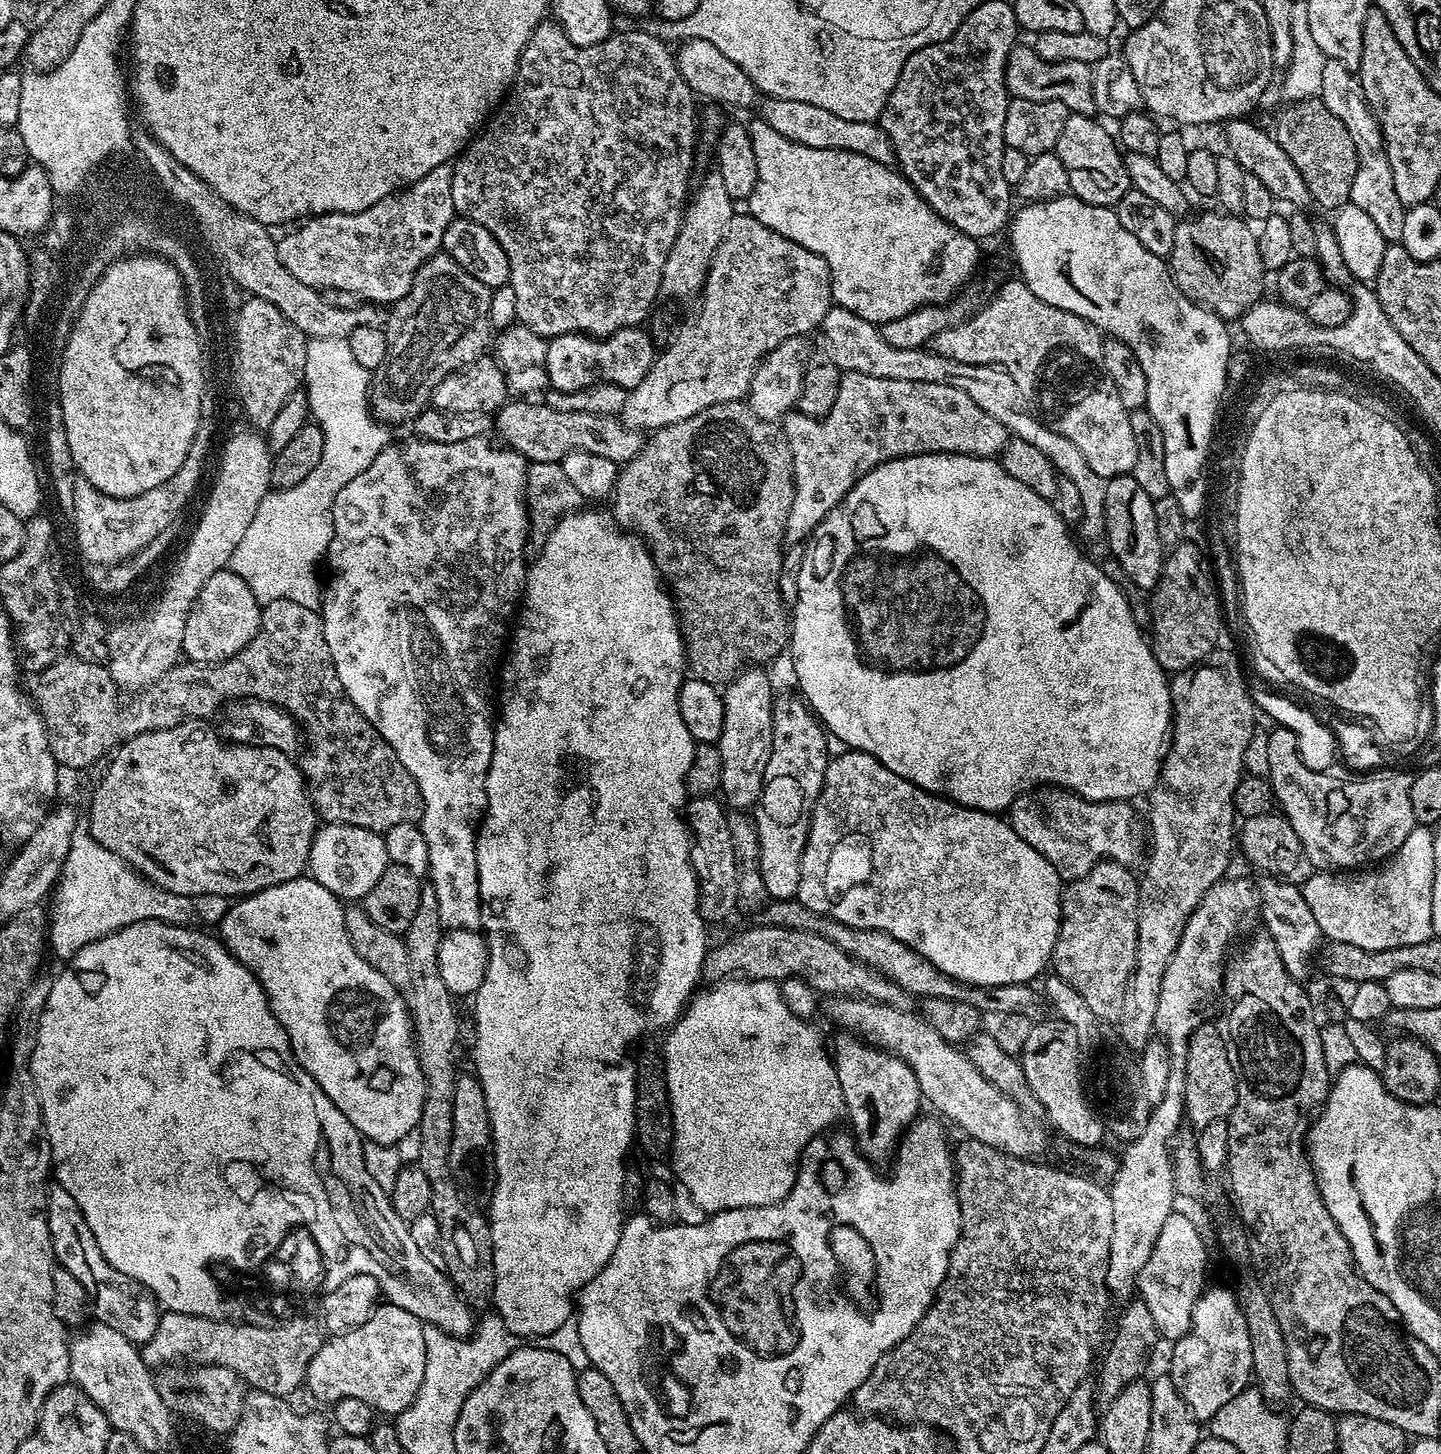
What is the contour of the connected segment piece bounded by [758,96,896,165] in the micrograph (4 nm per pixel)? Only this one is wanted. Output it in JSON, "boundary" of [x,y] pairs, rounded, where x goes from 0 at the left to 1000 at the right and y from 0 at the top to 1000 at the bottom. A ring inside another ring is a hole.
{"boundary":[[[536,66],[527,72],[527,82],[530,83],[543,95],[550,96],[552,99],[573,103],[587,103],[593,106],[598,106],[610,113],[618,113],[622,109],[618,100],[618,95],[611,89],[608,84],[590,84],[590,81],[582,81],[582,78],[576,78],[576,76],[570,76],[570,73],[562,73],[562,70],[548,70],[548,67]]]}

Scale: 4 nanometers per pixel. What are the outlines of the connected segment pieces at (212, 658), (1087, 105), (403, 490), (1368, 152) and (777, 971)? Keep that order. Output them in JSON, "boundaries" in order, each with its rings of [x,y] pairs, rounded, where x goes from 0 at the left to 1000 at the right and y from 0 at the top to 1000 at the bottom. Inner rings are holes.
{"boundaries":[[[[160,392],[149,393],[140,403],[132,425],[129,425],[127,450],[137,457],[153,457],[157,453],[165,450],[180,432],[182,417],[176,411],[173,403]]],[[[706,30],[701,34],[698,40],[698,48],[697,49],[697,58],[700,60],[700,67],[715,70],[737,70],[737,73],[741,74],[742,78],[747,77],[752,80],[760,80],[761,79],[759,70],[759,62],[758,61],[758,45],[754,43],[726,43],[720,40],[719,35],[713,30]]],[[[336,300],[323,301],[321,304],[298,304],[298,303],[293,303],[291,301],[285,302],[286,303],[278,303],[276,305],[275,303],[270,305],[269,308],[266,308],[266,309],[264,310],[262,315],[260,315],[260,318],[257,318],[257,320],[254,320],[254,323],[251,323],[251,326],[248,326],[248,329],[246,329],[246,331],[240,331],[240,334],[237,334],[237,337],[232,345],[232,348],[230,349],[230,372],[226,380],[226,391],[228,388],[228,396],[226,396],[226,406],[223,410],[223,426],[225,428],[225,435],[226,436],[226,444],[229,444],[229,450],[232,453],[232,461],[235,461],[235,469],[237,469],[237,472],[240,475],[243,483],[246,483],[246,486],[248,488],[259,498],[262,502],[264,507],[272,514],[273,519],[279,524],[280,529],[286,534],[291,544],[293,558],[290,562],[290,566],[293,571],[293,576],[296,576],[296,583],[298,585],[298,596],[297,596],[296,605],[298,606],[298,609],[303,616],[305,633],[308,635],[309,639],[311,640],[330,640],[332,639],[334,635],[334,622],[333,620],[333,613],[332,612],[332,596],[330,595],[331,567],[332,567],[336,561],[336,554],[339,552],[337,543],[336,543],[336,533],[337,533],[339,528],[340,527],[340,521],[341,521],[341,505],[343,503],[341,461],[344,459],[344,453],[346,453],[346,451],[348,453],[348,449],[350,448],[351,438],[354,435],[353,429],[356,424],[359,423],[359,413],[362,412],[362,405],[365,398],[365,384],[364,385],[363,377],[364,371],[366,369],[366,363],[368,364],[368,353],[365,346],[366,319],[364,314],[360,314],[358,311],[355,310],[355,308],[350,308],[344,304],[341,305],[339,301]]],[[[920,41],[917,45],[917,62],[915,68],[937,89],[937,95],[940,95],[940,103],[942,106],[942,117],[940,120],[940,128],[937,128],[938,140],[949,146],[956,155],[959,164],[963,166],[972,166],[973,164],[974,149],[975,140],[967,131],[967,120],[965,117],[965,111],[960,105],[960,96],[958,91],[958,85],[955,83],[947,69],[947,64],[944,63],[942,50],[928,41]]],[[[527,637],[519,638],[500,650],[492,651],[489,657],[488,671],[492,675],[500,675],[503,673],[516,673],[517,674],[544,675],[547,672],[558,674],[564,682],[572,686],[578,685],[595,685],[598,688],[606,688],[625,696],[634,693],[634,686],[623,675],[616,674],[611,669],[604,664],[591,660],[587,653],[573,648],[568,641],[554,641],[548,638]]]]}

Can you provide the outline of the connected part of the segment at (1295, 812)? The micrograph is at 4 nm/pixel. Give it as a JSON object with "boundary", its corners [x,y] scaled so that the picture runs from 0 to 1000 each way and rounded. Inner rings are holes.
{"boundary":[[[883,500],[883,503],[879,506],[879,510],[879,521],[881,521],[881,532],[879,534],[883,539],[883,547],[885,552],[887,554],[888,558],[894,563],[895,568],[898,568],[898,574],[901,574],[901,579],[904,579],[904,585],[906,585],[906,590],[909,590],[911,598],[913,598],[941,598],[944,596],[952,596],[956,593],[960,593],[963,591],[966,587],[970,585],[970,582],[973,582],[973,579],[976,579],[976,574],[978,574],[978,571],[983,569],[981,563],[981,557],[978,554],[978,541],[980,540],[980,534],[974,531],[966,531],[969,530],[955,530],[951,532],[941,532],[939,536],[932,536],[930,534],[924,534],[921,530],[913,530],[909,529],[908,527],[904,525],[901,516],[899,514],[899,508],[895,501],[890,500]]]}

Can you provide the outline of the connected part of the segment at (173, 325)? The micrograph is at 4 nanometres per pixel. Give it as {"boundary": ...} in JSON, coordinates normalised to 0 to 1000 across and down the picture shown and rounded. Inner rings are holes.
{"boundary":[[[89,175],[76,182],[62,200],[61,204],[54,212],[53,216],[53,221],[50,223],[50,229],[48,230],[47,235],[44,237],[44,243],[42,245],[42,275],[40,275],[40,280],[43,282],[47,311],[50,313],[52,324],[58,330],[62,331],[62,334],[65,334],[68,337],[71,337],[71,340],[76,340],[79,343],[90,343],[96,340],[101,340],[101,337],[107,337],[107,334],[112,334],[112,331],[119,329],[124,323],[124,320],[126,320],[126,318],[129,318],[132,304],[135,304],[135,298],[137,296],[137,290],[139,287],[143,244],[139,239],[135,221],[130,217],[128,195],[122,184],[113,176]]]}

